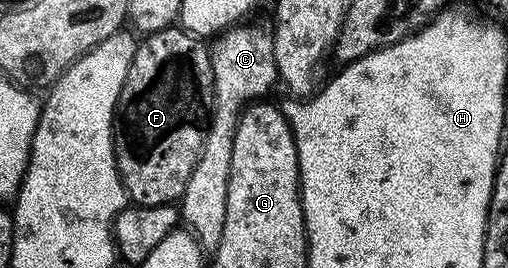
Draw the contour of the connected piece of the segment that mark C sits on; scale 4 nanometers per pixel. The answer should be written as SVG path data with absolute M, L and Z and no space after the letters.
M228 27L214 40L211 51L211 72L215 82L215 101L211 122L207 124L207 136L193 173L183 190L181 219L186 230L199 240L204 252L214 252L225 229L225 205L229 189L229 173L233 161L233 137L239 117L250 104L262 100L279 79L275 64L275 37L263 27Z

